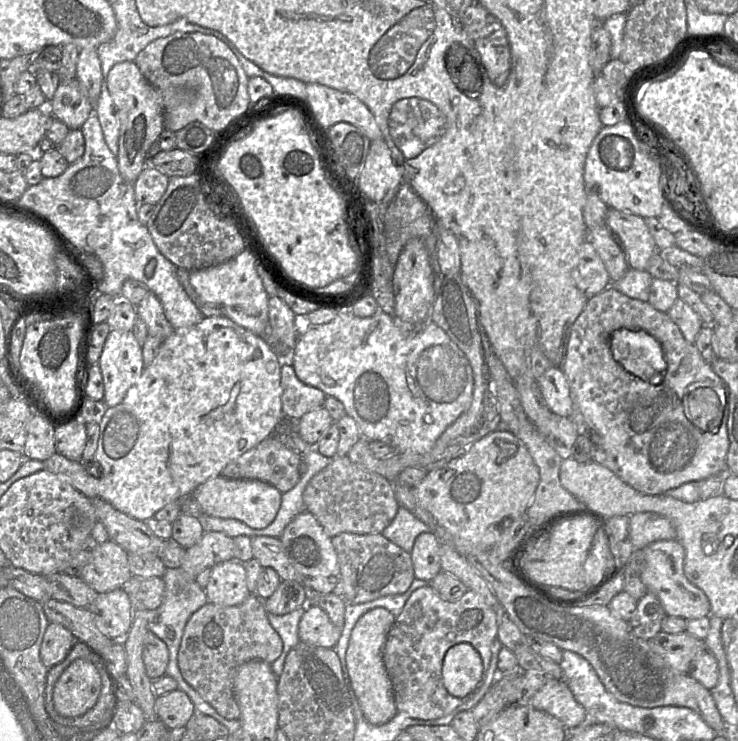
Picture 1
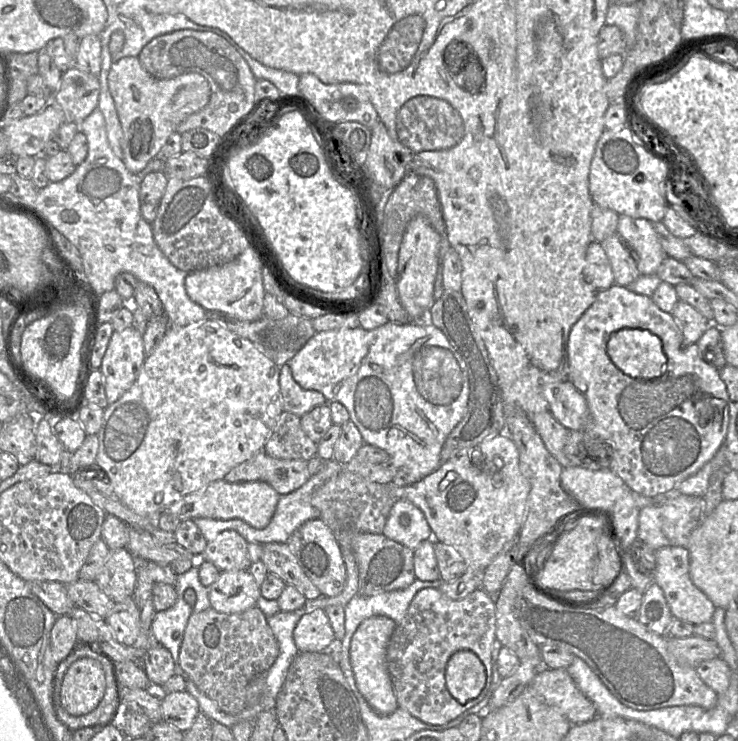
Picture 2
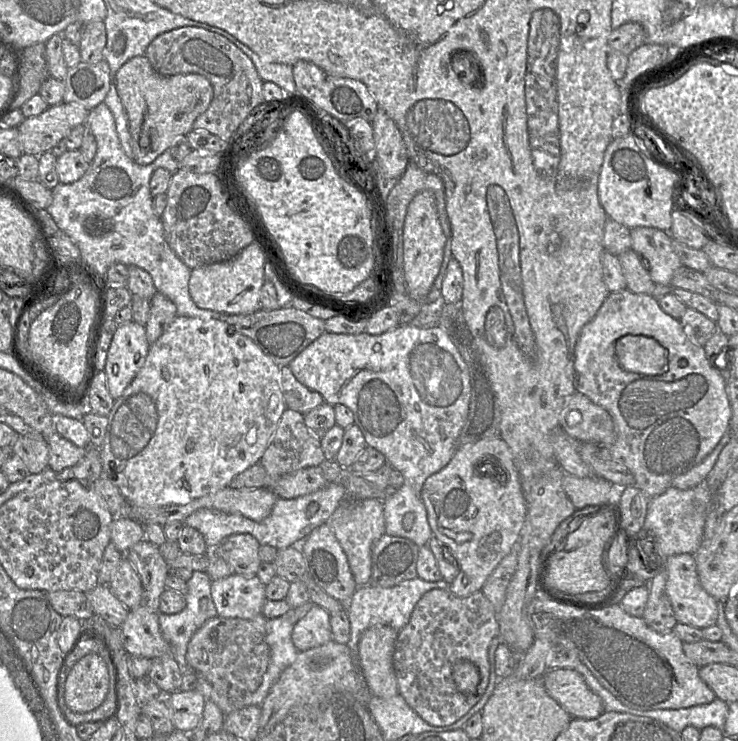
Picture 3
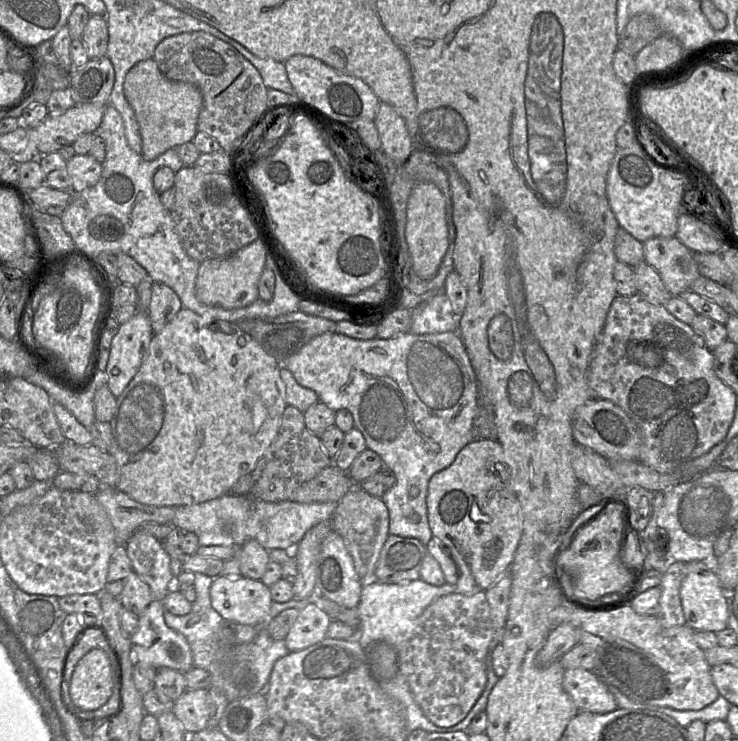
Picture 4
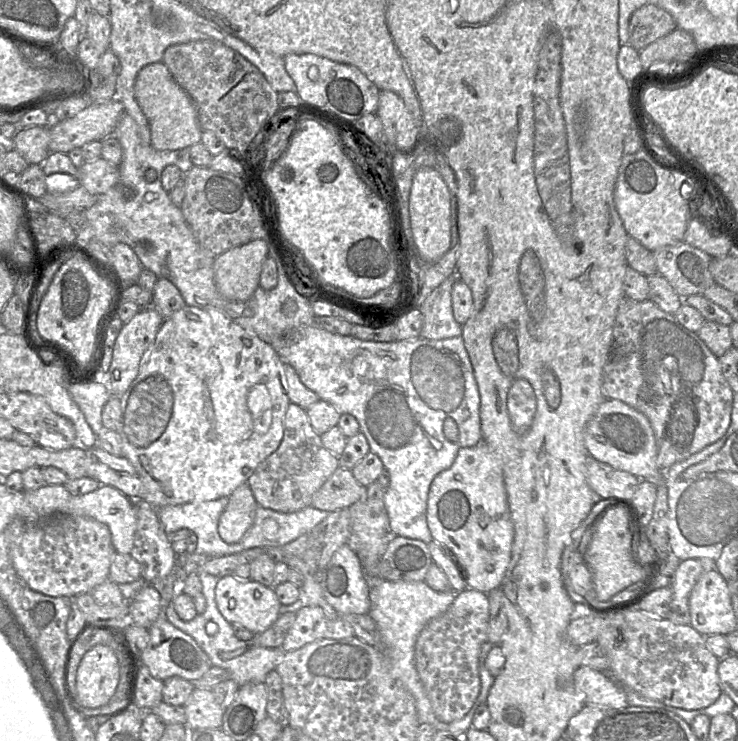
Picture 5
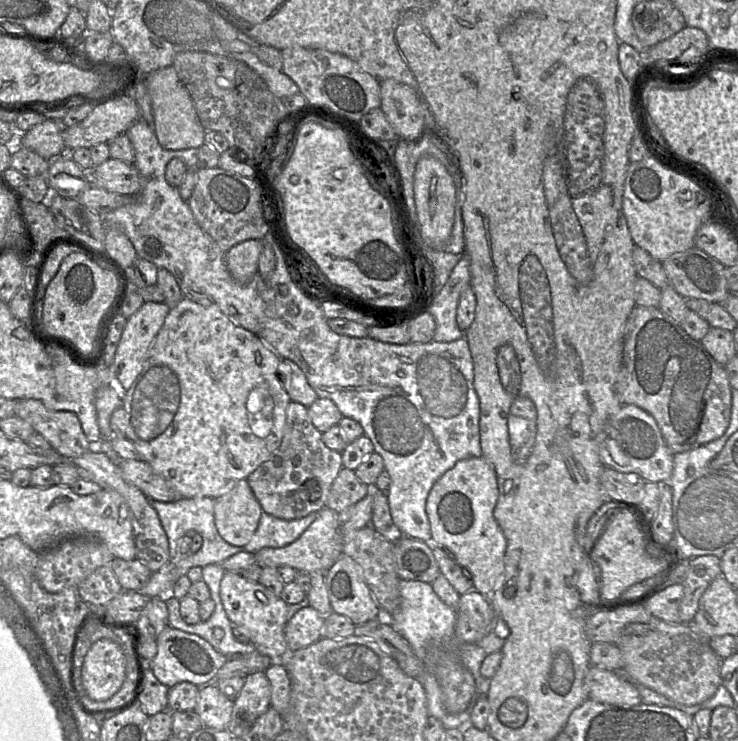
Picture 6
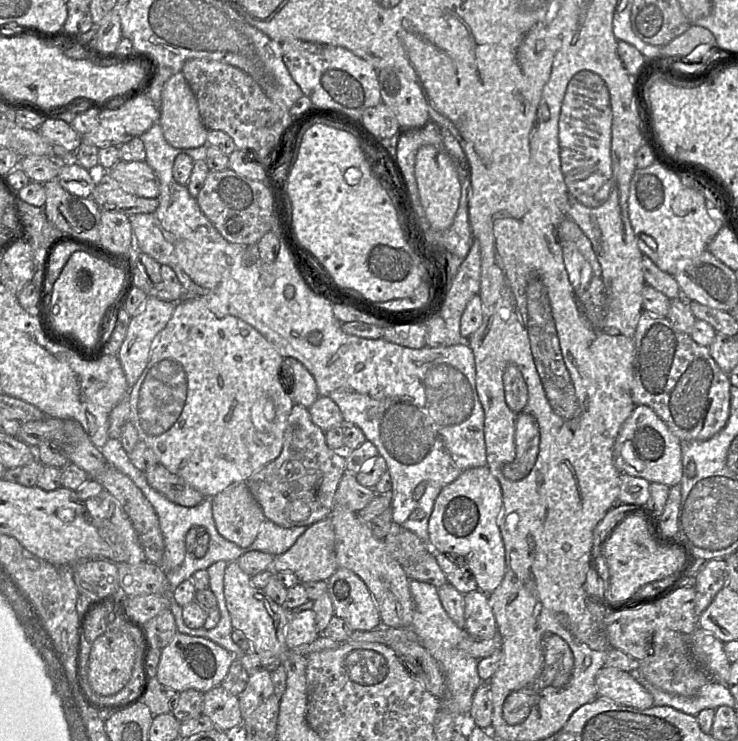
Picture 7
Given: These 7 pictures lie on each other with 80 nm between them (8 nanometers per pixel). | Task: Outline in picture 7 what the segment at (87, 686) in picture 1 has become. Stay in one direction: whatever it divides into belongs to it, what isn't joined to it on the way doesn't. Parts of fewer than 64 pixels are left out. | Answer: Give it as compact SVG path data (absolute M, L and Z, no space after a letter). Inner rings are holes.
M121 631L99 636L89 656L89 689L99 697L119 692L128 683L136 658L135 643Z

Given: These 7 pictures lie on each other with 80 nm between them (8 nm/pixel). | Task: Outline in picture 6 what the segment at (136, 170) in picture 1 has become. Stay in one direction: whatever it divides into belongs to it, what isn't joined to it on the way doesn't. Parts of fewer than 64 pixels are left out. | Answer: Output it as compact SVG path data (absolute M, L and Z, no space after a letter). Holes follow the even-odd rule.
M173 66L152 71L145 77L151 99L154 132L159 144L167 150L199 148L205 143L205 129L197 116L193 100Z

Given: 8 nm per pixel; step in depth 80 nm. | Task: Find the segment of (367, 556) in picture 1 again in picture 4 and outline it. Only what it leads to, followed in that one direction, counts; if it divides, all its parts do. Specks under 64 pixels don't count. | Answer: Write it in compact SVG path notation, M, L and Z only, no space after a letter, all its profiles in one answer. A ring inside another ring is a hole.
M389 535L376 564L373 580L382 584L399 584L420 579L427 549L417 539Z

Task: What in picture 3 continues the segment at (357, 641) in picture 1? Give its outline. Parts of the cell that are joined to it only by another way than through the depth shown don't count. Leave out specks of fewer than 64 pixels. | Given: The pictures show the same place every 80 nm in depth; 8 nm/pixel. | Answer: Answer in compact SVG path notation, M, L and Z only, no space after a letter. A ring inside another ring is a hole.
M390 626L368 628L359 640L360 668L370 693L380 698L391 698L398 692L393 656L398 636Z

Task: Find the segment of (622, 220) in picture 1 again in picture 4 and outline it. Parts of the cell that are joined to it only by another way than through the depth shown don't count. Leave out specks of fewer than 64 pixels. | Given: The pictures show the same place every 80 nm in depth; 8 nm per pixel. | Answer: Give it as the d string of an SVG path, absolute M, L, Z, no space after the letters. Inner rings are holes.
M654 237L643 242L644 261L653 267L661 277L667 291L672 296L690 290L692 283L700 277L694 260L694 251L674 237Z

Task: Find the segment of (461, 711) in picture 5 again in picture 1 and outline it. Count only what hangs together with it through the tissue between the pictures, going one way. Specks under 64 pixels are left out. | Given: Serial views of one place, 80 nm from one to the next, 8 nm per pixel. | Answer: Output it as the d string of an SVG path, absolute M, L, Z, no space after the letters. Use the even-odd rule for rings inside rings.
M429 586L415 590L388 632L383 647L383 662L391 681L397 711L406 713L411 718L430 720L448 715L466 700L448 693L442 679L442 664L447 651L460 643L470 644L480 655L484 674L488 671L491 659L491 646L497 637L497 612L474 591L467 591L459 600L450 602L443 600Z

